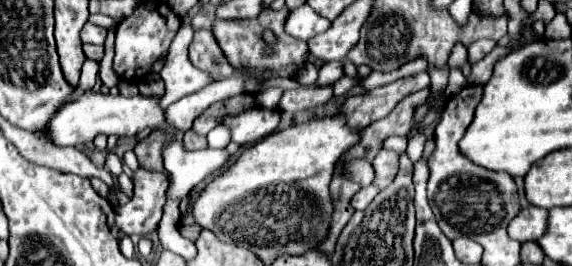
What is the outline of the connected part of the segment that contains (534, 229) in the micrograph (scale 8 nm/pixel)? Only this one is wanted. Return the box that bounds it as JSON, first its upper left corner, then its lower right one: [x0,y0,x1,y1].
[507,206,547,240]

